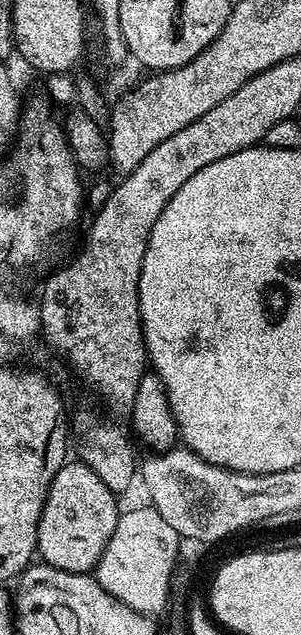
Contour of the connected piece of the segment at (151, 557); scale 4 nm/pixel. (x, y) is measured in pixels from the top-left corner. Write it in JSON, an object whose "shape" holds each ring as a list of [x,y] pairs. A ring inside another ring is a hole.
{"shape":[[[138,505],[133,506],[130,511],[125,510],[116,522],[114,533],[94,572],[102,589],[106,589],[106,593],[110,593],[130,609],[146,616],[155,616],[155,611],[163,612],[167,605],[163,601],[165,584],[175,550],[176,535],[173,532],[151,511],[141,511]]]}

